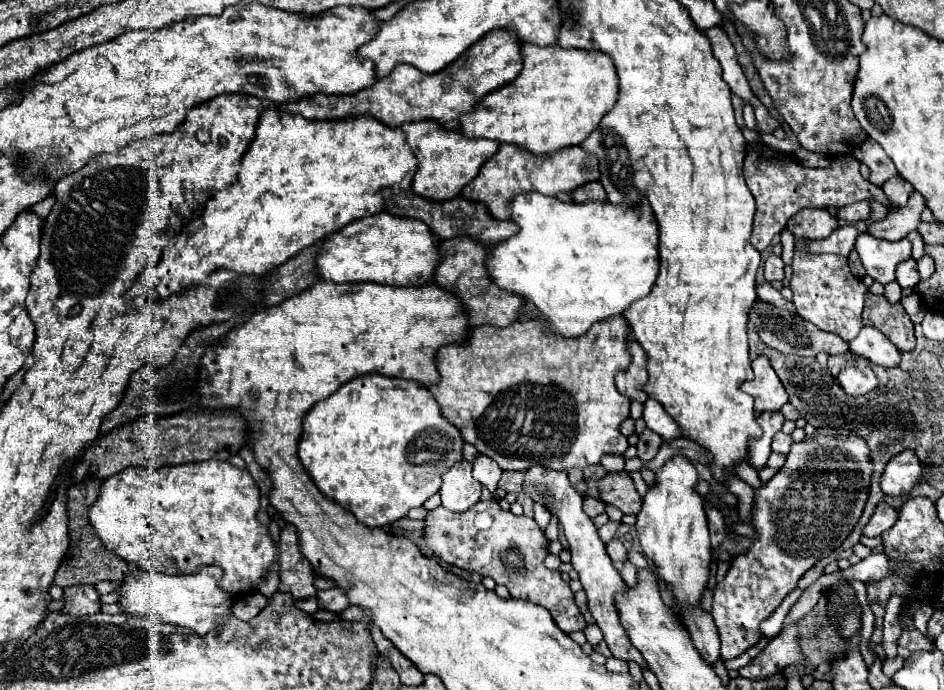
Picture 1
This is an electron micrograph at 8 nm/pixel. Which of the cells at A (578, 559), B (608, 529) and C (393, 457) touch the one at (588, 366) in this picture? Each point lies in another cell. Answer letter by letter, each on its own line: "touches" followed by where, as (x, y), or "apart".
A: touches (548, 467)
B: apart
C: touches (443, 416)

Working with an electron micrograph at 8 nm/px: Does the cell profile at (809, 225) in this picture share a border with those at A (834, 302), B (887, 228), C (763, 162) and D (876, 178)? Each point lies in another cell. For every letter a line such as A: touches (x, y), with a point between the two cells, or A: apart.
A: touches (805, 237)
B: apart
C: touches (801, 209)
D: apart

